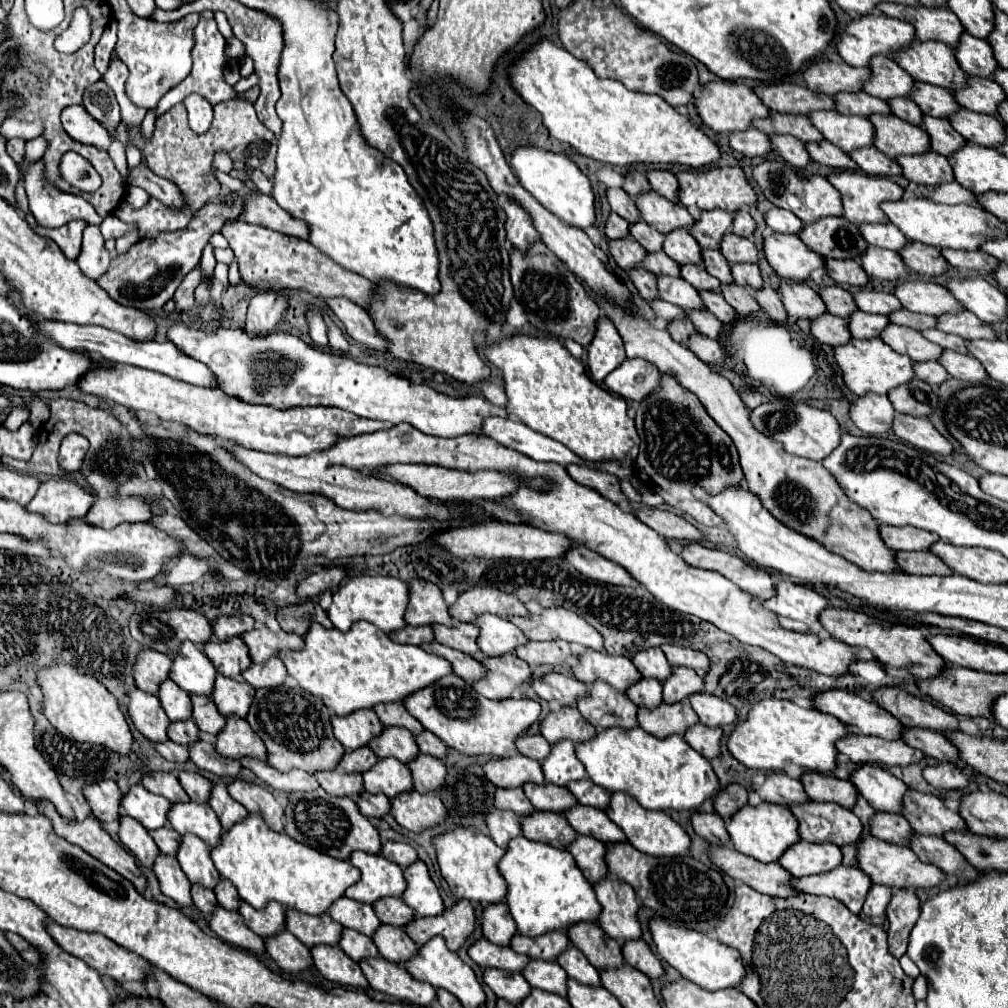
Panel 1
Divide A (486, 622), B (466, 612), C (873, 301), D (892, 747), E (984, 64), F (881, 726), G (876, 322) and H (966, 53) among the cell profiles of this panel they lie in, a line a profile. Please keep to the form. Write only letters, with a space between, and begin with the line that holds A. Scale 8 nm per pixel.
A
B
C
D
E H
F
G

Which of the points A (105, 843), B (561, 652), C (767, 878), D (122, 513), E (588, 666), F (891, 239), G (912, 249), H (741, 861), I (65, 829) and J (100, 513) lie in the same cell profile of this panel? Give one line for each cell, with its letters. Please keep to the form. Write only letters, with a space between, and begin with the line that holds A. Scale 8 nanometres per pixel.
A I
B
C H
D J
E
F
G

